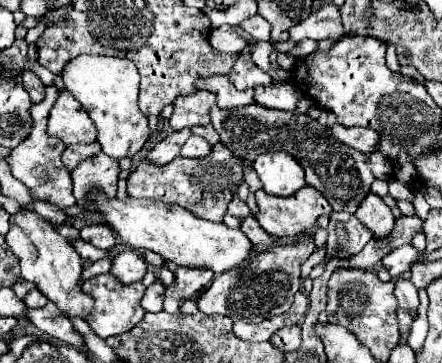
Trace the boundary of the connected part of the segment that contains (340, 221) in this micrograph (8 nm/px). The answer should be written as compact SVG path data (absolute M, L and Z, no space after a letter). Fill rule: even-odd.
M333 213L329 221L329 239L327 239L327 253L341 249L349 255L357 255L373 237L361 221L353 213Z

